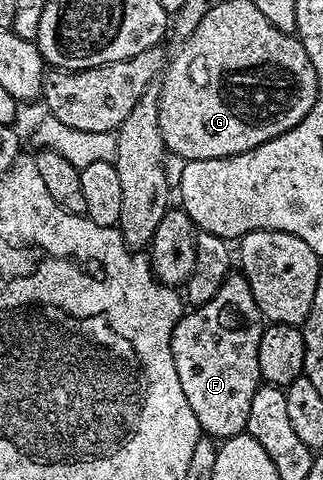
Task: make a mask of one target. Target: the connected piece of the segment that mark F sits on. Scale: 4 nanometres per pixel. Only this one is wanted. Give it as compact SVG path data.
M244 275L226 277L209 302L189 312L178 319L171 335L171 355L179 375L179 387L183 387L183 395L187 395L187 403L191 403L191 411L195 411L195 419L201 425L202 434L213 439L224 439L244 433L247 415L251 411L251 399L255 399L257 386L262 384L259 339L263 339L267 324L265 316L259 311L255 295L251 295L251 287Z

